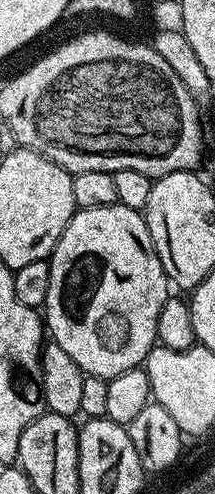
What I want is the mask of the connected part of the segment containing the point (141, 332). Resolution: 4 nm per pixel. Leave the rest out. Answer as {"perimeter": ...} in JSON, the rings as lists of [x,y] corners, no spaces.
{"perimeter":[[[119,203],[112,206],[79,208],[68,222],[64,234],[59,238],[58,245],[54,247],[48,259],[50,262],[50,281],[48,282],[48,298],[44,305],[44,324],[48,329],[49,339],[58,344],[60,350],[65,350],[68,353],[68,358],[72,358],[72,362],[76,362],[76,366],[80,366],[80,370],[87,376],[99,376],[108,382],[112,377],[124,374],[124,370],[139,367],[145,361],[150,349],[155,347],[158,338],[156,318],[160,318],[160,306],[164,306],[164,302],[168,299],[166,271],[164,266],[160,266],[160,258],[154,249],[145,215]]]}

